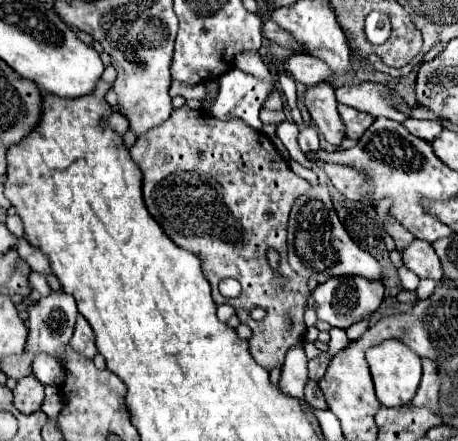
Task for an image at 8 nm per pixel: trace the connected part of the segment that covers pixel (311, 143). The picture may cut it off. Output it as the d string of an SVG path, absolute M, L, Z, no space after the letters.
M304 127L298 135L298 145L300 149L306 153L306 151L318 151L318 131L314 127Z

